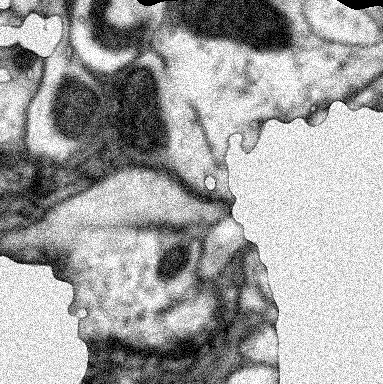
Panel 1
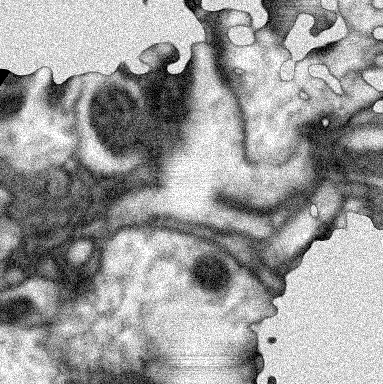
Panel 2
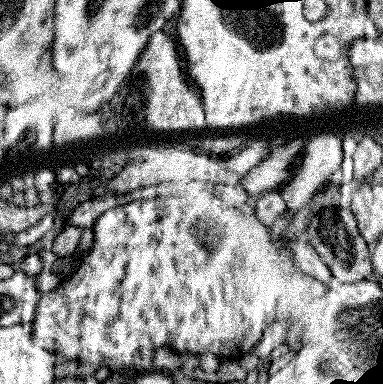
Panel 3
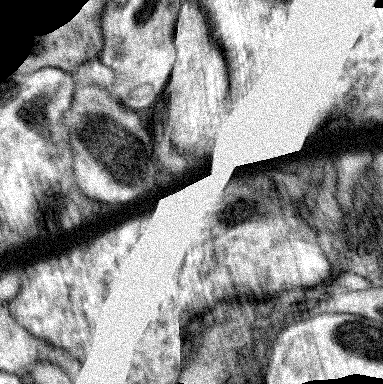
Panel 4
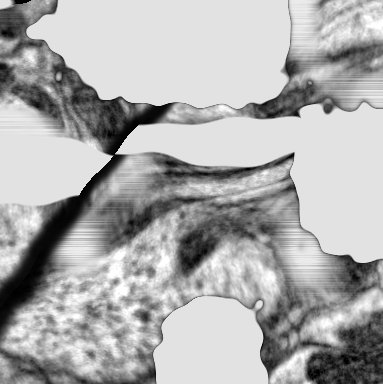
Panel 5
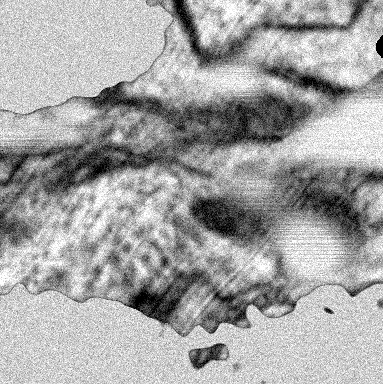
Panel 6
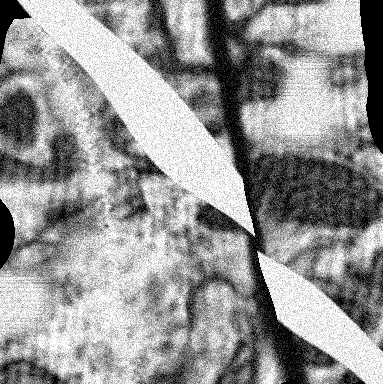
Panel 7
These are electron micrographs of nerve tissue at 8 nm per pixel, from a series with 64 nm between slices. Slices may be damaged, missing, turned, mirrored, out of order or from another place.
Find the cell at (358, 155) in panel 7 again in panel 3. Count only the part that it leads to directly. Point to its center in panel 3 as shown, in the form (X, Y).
(375, 209)

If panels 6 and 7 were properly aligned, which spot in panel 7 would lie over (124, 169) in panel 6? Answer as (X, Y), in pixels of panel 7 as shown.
(150, 176)

